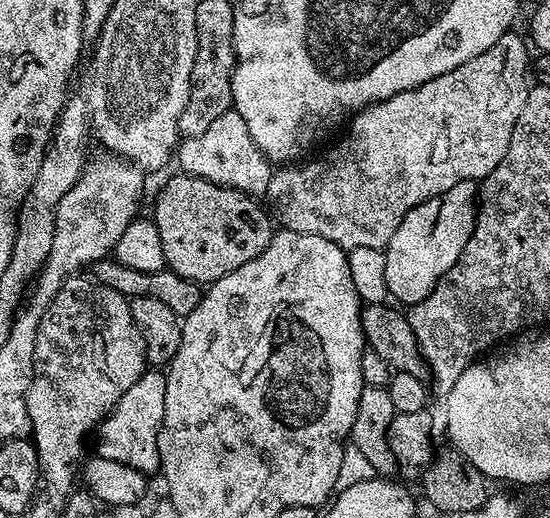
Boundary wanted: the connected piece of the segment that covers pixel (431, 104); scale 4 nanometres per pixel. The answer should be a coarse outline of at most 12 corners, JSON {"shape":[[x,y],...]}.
{"shape":[[511,31],[275,168],[285,228],[385,250],[481,182],[532,88]]}

